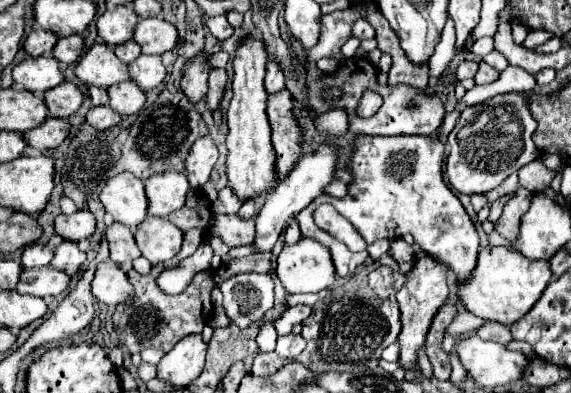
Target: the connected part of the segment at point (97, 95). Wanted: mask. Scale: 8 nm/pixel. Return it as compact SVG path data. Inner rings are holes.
M91 86L91 88L89 88L89 98L91 98L91 106L109 104L107 90L105 90L105 88L99 88L99 86Z

